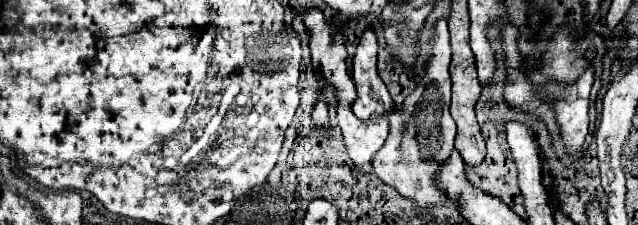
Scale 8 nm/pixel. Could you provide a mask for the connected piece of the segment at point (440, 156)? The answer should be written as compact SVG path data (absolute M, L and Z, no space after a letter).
M439 18L435 24L435 38L429 40L431 52L427 58L425 74L417 80L415 90L403 100L401 106L397 106L393 112L389 112L389 136L383 148L373 158L373 174L379 176L385 184L397 188L397 192L409 200L415 200L421 208L431 208L443 200L447 200L445 192L437 188L437 172L441 166L451 158L451 152L455 150L455 120L449 114L449 102L451 102L451 80L449 80L449 62L451 62L451 48L449 48L449 30L447 30L447 18Z

